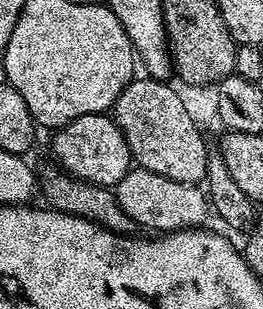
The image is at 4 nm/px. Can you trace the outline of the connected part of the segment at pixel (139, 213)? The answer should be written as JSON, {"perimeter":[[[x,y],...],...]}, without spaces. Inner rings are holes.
{"perimeter":[[[133,166],[131,171],[118,181],[114,188],[118,205],[126,217],[133,219],[137,228],[149,227],[152,233],[170,231],[187,231],[200,229],[210,219],[208,196],[197,184],[170,181],[170,177],[162,177],[158,173],[150,173],[150,169]]]}

